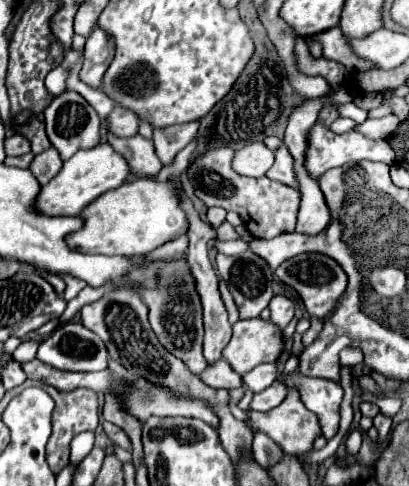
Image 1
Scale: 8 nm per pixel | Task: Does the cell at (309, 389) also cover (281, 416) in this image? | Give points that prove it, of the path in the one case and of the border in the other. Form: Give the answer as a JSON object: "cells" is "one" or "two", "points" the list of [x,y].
{"cells":"two","points":[[288,388],[298,392],[302,403],[310,411],[316,413],[320,420],[323,435]]}

